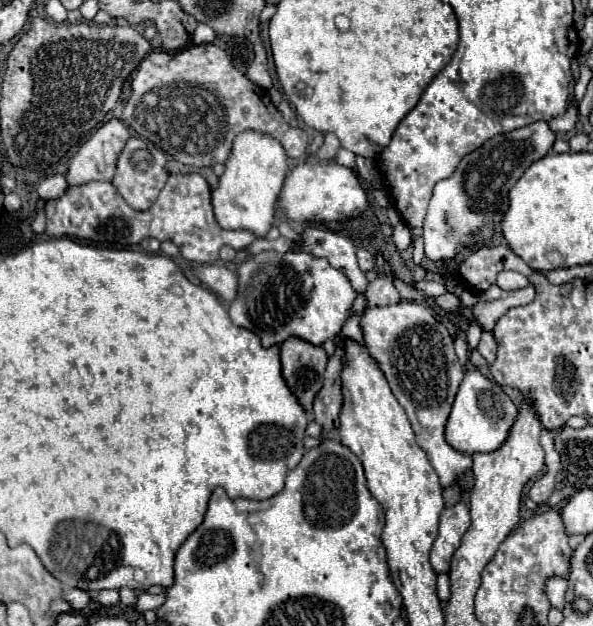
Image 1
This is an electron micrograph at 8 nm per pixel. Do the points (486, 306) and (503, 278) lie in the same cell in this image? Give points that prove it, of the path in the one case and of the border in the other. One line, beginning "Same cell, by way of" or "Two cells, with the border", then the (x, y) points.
Two cells, with the border (496, 284), (505, 291), (516, 291), (519, 289), (523, 289), (523, 287), (528, 287), (529, 285)

